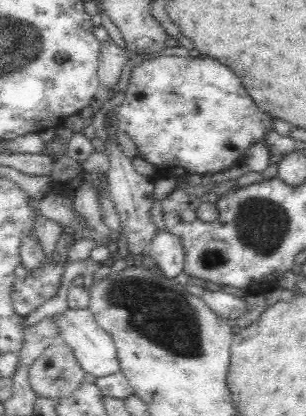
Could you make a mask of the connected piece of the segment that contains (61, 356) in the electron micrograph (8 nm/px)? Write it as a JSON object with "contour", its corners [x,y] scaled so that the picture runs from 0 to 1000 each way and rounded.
{"contour":[[[196,817],[186,827],[170,827],[144,839],[144,846],[98,877],[98,923],[111,945],[127,952],[157,954],[176,962],[203,954],[206,945],[235,945],[255,923],[275,913],[275,887],[252,868],[239,837]]]}

